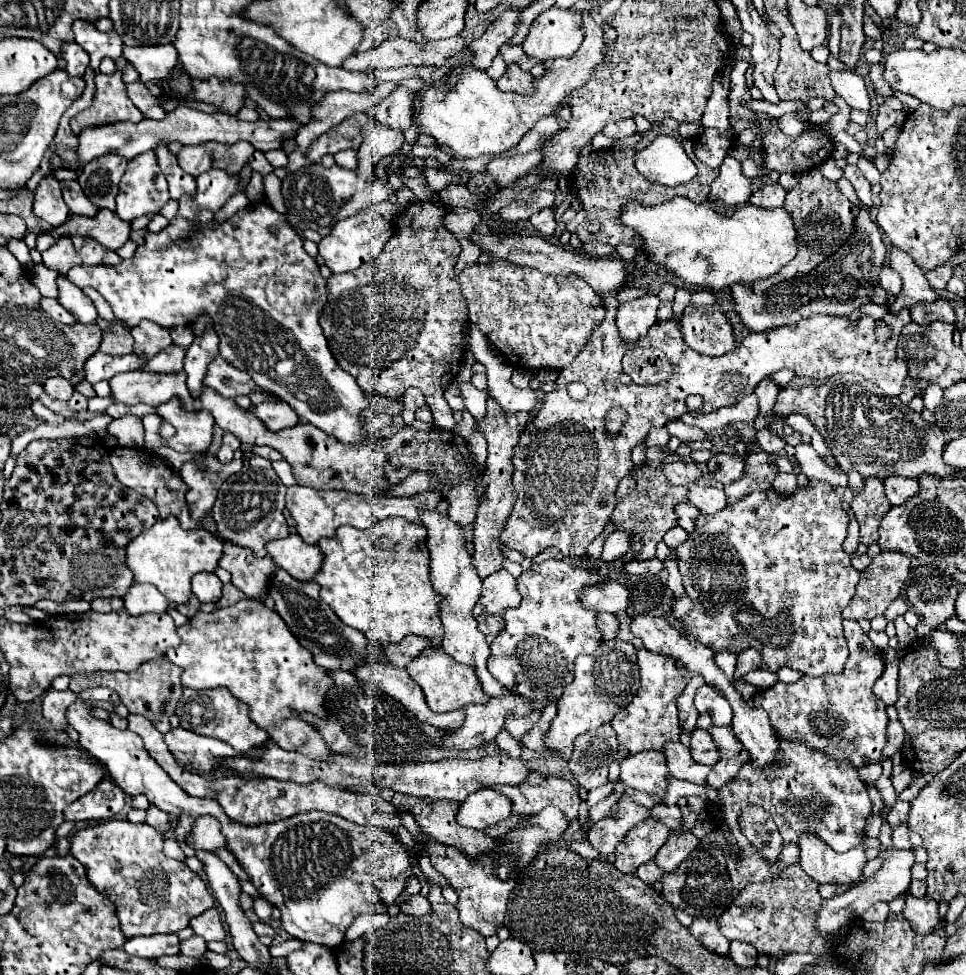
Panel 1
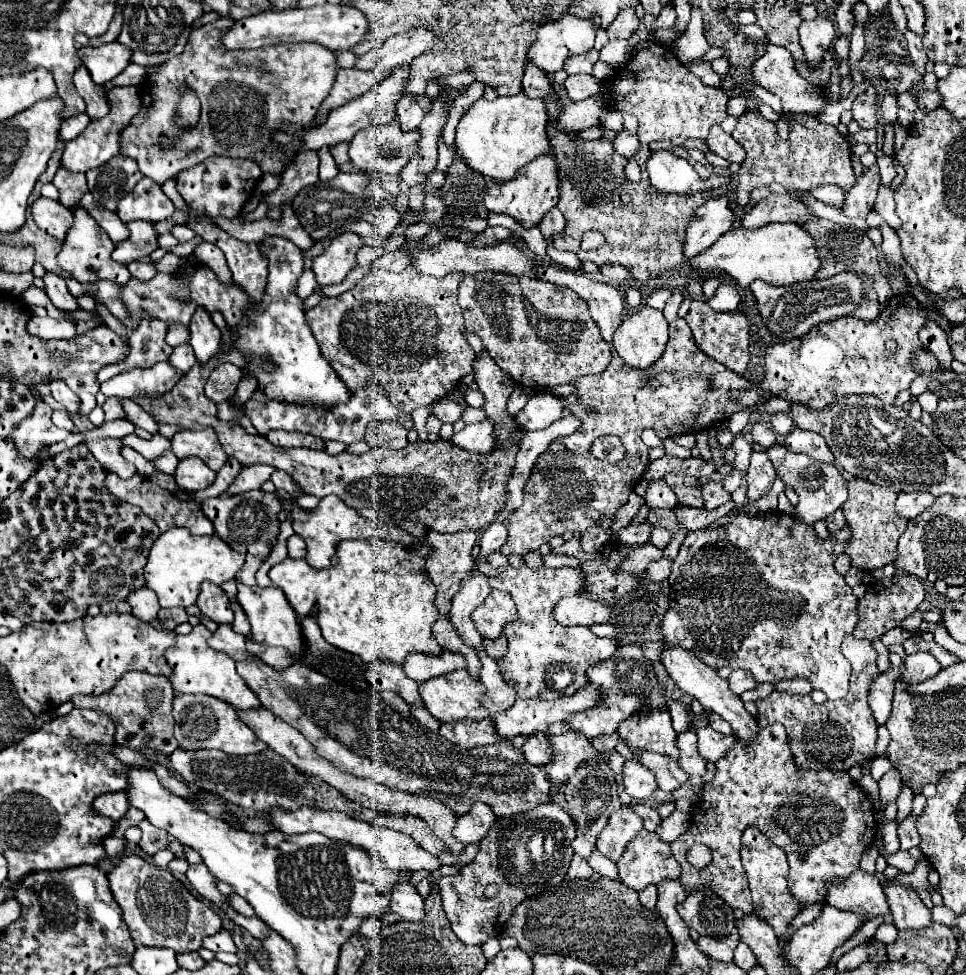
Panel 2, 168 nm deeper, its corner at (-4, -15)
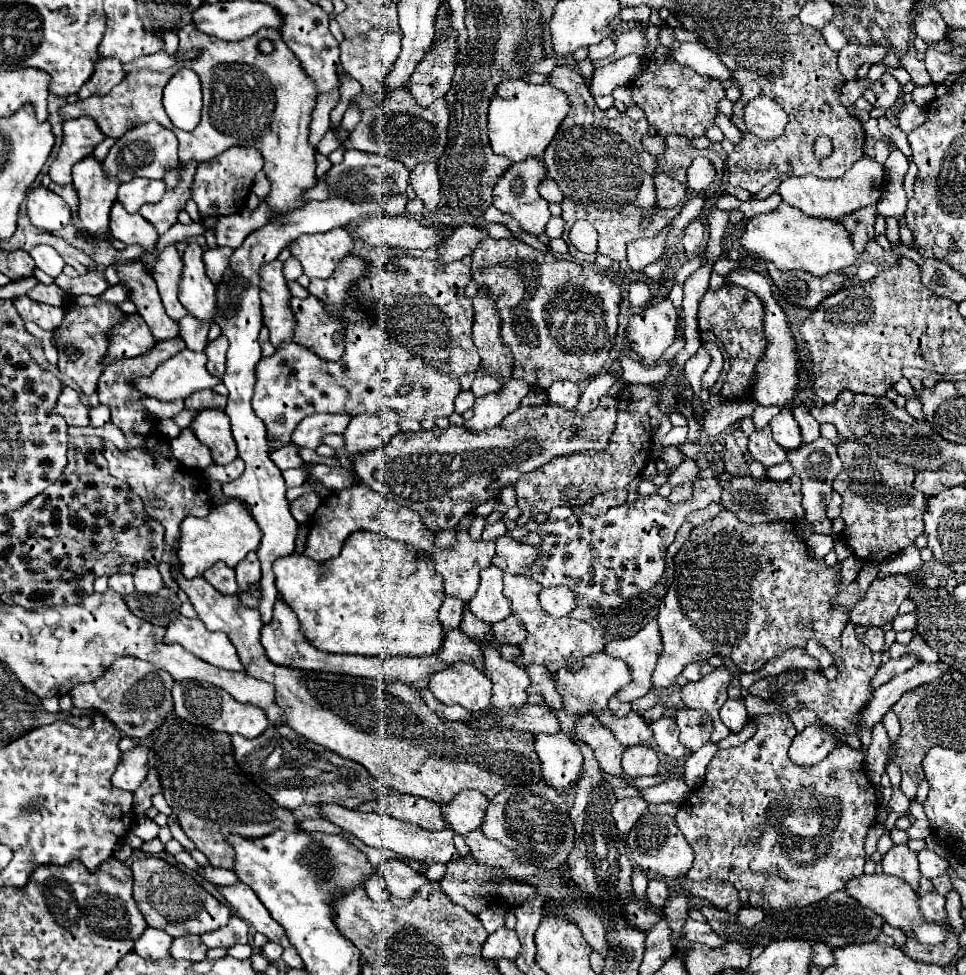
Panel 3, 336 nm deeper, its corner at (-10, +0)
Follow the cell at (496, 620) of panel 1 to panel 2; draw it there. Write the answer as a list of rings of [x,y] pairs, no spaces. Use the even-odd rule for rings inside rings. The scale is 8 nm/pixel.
[[[499,636],[497,640],[485,638],[485,640],[483,640],[483,646],[485,646],[487,654],[489,654],[491,658],[495,658],[495,660],[499,660],[499,656],[505,656],[505,652],[507,652],[507,640],[505,640],[505,636]]]

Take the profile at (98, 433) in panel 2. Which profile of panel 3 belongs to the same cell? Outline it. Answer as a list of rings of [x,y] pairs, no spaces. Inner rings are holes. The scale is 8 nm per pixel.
[[[95,407],[89,411],[89,415],[91,415],[91,425],[109,423],[109,409],[107,407]]]

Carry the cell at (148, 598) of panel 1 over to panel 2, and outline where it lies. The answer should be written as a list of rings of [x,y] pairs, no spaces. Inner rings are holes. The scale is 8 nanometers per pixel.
[[[139,588],[137,592],[131,592],[127,596],[127,602],[131,604],[133,608],[133,616],[137,616],[139,620],[143,622],[151,622],[157,618],[157,612],[159,612],[159,602],[157,602],[157,596],[151,588]]]

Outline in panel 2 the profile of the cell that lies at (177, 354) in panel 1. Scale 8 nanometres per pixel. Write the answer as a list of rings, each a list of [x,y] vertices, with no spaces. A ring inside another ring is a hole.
[[[181,344],[181,346],[177,346],[177,348],[173,350],[173,354],[171,354],[169,362],[171,362],[177,370],[187,372],[187,370],[197,362],[197,360],[195,360],[195,354],[193,354],[191,344]]]

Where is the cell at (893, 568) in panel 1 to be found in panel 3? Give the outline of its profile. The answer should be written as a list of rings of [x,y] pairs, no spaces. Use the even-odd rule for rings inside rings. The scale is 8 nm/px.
[[[887,575],[875,579],[865,591],[865,597],[851,609],[849,621],[867,627],[883,627],[885,623],[891,623],[911,587],[913,579],[909,575]]]

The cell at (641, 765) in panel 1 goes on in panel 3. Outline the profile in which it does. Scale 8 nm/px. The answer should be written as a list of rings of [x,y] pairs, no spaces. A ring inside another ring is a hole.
[[[635,745],[627,747],[623,753],[623,771],[627,777],[645,777],[645,775],[657,775],[657,751],[649,745]]]

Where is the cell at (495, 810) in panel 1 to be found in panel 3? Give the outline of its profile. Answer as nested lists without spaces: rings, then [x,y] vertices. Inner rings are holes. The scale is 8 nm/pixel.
[[[467,789],[459,793],[445,809],[443,809],[443,819],[449,823],[449,827],[455,833],[467,833],[483,825],[485,811],[487,811],[489,799],[475,789]]]

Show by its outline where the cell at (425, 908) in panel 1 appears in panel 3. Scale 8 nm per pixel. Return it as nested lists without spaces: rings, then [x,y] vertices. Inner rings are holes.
[[[391,859],[385,865],[381,865],[379,873],[383,875],[389,887],[389,893],[401,899],[413,899],[417,889],[427,883],[427,877],[423,873],[417,873],[405,861],[399,859]]]

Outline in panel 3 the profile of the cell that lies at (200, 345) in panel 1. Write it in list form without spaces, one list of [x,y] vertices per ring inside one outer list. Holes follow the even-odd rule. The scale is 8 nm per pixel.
[[[191,245],[183,255],[179,301],[193,317],[213,325],[217,315],[217,295],[215,285],[211,285],[211,279],[203,269],[201,255],[203,249],[197,245]]]

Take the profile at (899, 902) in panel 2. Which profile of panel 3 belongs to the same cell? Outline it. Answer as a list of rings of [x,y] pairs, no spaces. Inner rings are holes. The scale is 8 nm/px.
[[[893,845],[891,851],[887,855],[883,855],[881,865],[887,875],[905,879],[913,887],[913,891],[919,889],[921,871],[919,871],[919,863],[917,863],[917,853],[909,851],[907,845]]]

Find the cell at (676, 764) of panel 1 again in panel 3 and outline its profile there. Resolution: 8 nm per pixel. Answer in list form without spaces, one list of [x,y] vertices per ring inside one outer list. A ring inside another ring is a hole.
[[[609,709],[603,713],[595,713],[595,717],[613,731],[613,735],[623,743],[623,745],[647,745],[647,741],[653,741],[651,727],[645,723],[643,717],[637,713],[629,713],[627,717],[611,717]]]

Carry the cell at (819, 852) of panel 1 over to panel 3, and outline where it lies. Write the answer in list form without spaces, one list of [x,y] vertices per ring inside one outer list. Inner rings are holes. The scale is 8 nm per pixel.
[[[873,873],[873,875],[861,875],[861,877],[853,877],[847,885],[845,891],[855,897],[863,907],[879,913],[889,925],[893,927],[901,927],[903,931],[913,931],[915,937],[923,943],[941,943],[945,939],[945,929],[943,925],[935,925],[935,923],[925,923],[921,913],[919,913],[919,897],[917,893],[911,889],[911,885],[907,885],[903,879],[893,877],[893,875],[885,875],[885,873]]]

